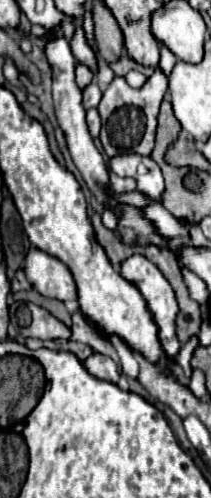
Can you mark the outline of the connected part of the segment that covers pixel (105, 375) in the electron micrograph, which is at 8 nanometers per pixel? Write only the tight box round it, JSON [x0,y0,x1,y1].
[84,353,118,383]

